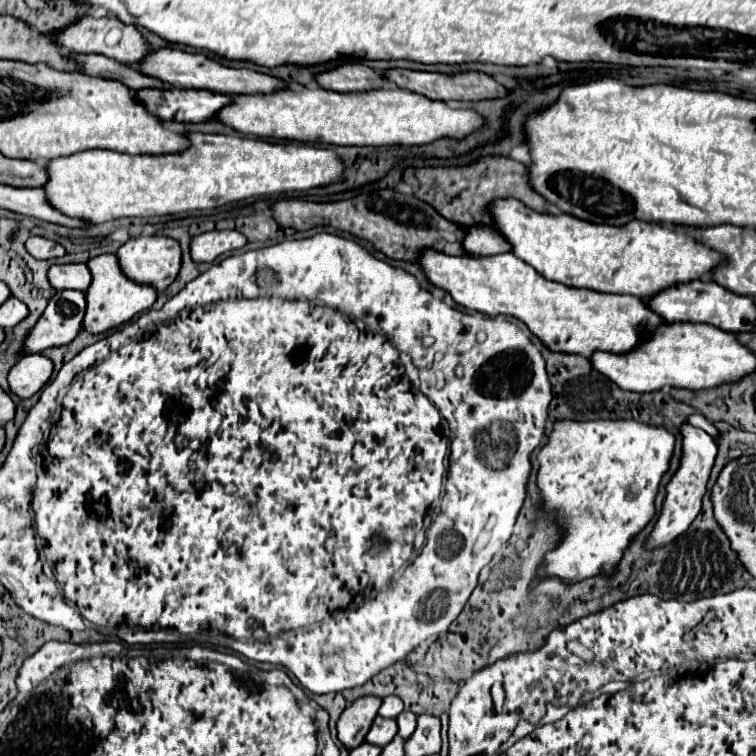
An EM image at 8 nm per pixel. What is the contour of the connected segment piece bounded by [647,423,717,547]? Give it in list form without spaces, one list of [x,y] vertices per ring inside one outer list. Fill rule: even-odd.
[[[689,423],[683,425],[683,457],[681,457],[681,467],[679,471],[673,475],[671,483],[667,485],[667,497],[663,503],[663,511],[657,519],[657,525],[647,541],[647,547],[661,547],[671,543],[677,535],[681,535],[683,531],[687,531],[687,527],[693,523],[693,519],[699,515],[701,511],[701,501],[703,495],[707,491],[707,481],[715,463],[715,455],[717,455],[717,445],[715,441],[701,429],[691,427]]]

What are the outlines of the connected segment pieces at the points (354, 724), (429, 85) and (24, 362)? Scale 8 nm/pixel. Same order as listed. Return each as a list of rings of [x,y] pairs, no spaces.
[[[359,697],[355,699],[339,717],[337,731],[339,741],[351,751],[365,741],[365,735],[377,717],[377,709],[381,707],[379,697]]]
[[[391,69],[385,71],[385,77],[389,81],[393,81],[397,87],[425,95],[429,99],[437,99],[437,101],[483,101],[483,99],[499,99],[509,95],[509,89],[499,85],[493,77],[485,75],[485,73],[477,73],[477,71],[469,71],[469,73],[457,73],[457,75],[443,75],[443,73],[425,73],[425,71],[411,71],[411,69]]]
[[[31,353],[17,361],[17,365],[9,373],[9,385],[15,395],[21,399],[33,397],[41,391],[53,375],[53,363],[45,355]]]

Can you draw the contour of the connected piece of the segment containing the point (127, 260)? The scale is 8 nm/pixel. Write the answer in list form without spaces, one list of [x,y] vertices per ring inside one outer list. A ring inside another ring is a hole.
[[[135,237],[129,239],[127,243],[123,243],[117,251],[119,263],[123,273],[137,281],[137,283],[145,283],[145,285],[153,285],[157,291],[165,291],[179,275],[181,269],[181,247],[179,241],[171,239],[171,237]]]

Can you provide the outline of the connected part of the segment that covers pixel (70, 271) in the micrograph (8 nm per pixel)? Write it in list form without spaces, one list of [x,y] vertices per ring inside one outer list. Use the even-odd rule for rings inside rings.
[[[85,263],[53,265],[49,269],[49,281],[57,291],[61,291],[61,289],[87,291],[87,285],[91,285],[91,273]]]

